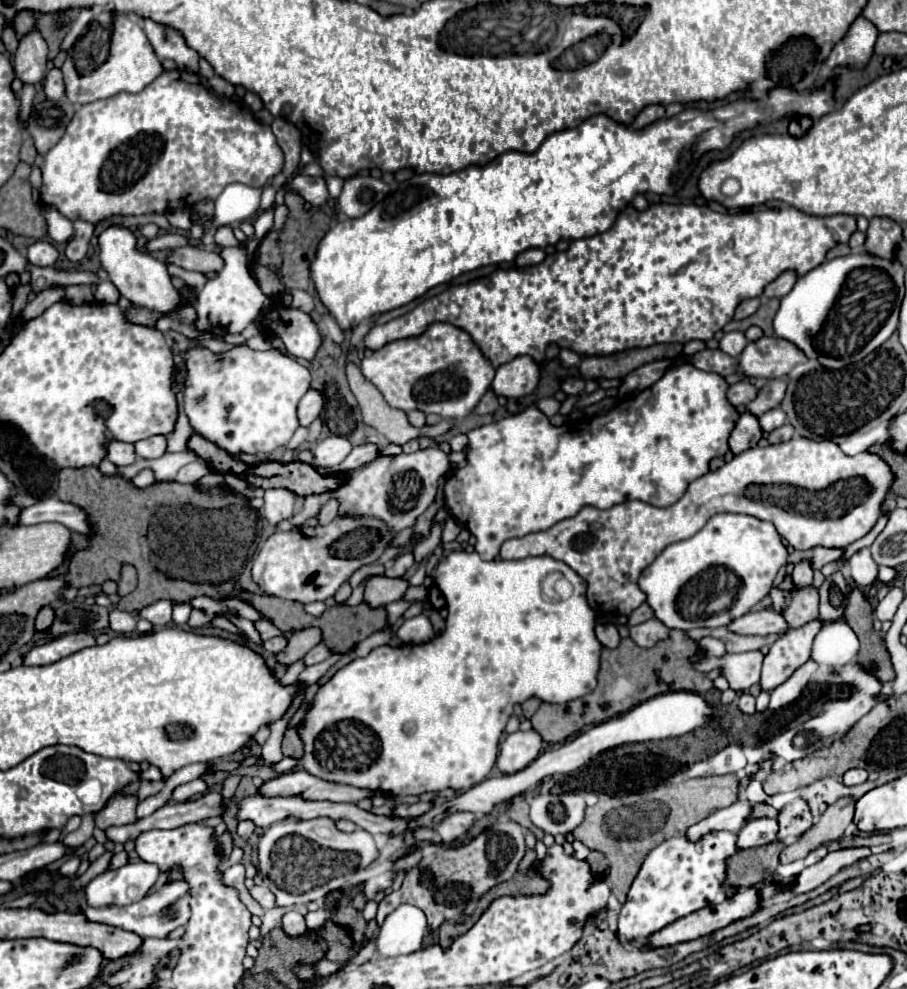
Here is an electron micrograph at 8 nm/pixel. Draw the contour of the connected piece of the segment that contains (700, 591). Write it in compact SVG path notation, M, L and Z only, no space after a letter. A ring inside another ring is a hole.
M715 514L695 536L667 546L655 562L639 576L639 586L647 594L655 618L667 628L719 628L751 612L751 608L769 594L781 566L787 564L787 548L771 522L747 514Z

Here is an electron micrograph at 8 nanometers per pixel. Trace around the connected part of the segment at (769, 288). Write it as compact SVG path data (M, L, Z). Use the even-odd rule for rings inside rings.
M783 272L777 280L773 280L771 284L765 286L763 298L783 298L785 294L789 294L789 290L795 284L795 280L797 280L795 272Z

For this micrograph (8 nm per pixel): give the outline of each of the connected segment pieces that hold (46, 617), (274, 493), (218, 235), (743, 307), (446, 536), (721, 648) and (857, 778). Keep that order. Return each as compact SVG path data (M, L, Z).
M45 606L45 608L39 610L39 614L37 614L37 618L35 618L35 628L37 628L39 632L45 632L51 624L53 624L53 610L51 610L49 606Z
M273 488L265 490L265 518L271 526L277 526L281 520L289 520L293 516L293 504L295 504L295 494L289 490Z
M227 226L217 228L217 232L215 232L215 240L217 240L219 246L241 246L241 244L235 240L235 236L229 232Z
M749 298L749 300L743 300L739 306L737 306L737 310L735 310L735 318L737 320L741 320L741 318L747 318L747 316L751 316L757 308L759 308L759 298Z
M450 518L445 522L441 536L441 539L444 543L448 543L455 540L458 534L460 533L462 527L456 522L457 521L454 518Z
M713 636L701 638L699 646L703 648L705 656L723 656L725 654L725 644L719 638L713 638Z
M853 768L853 770L847 770L843 774L843 784L845 786L855 786L855 784L861 784L867 780L867 772L861 770L861 768Z

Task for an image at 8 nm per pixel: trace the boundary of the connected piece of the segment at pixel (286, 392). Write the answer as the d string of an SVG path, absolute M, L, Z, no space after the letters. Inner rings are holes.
M189 346L185 350L185 388L183 388L183 410L189 424L197 434L227 450L229 454L269 454L279 446L287 446L293 432L299 428L297 404L311 386L309 370L295 358L281 350L257 352L249 346L235 346L229 352L211 352L203 346Z

